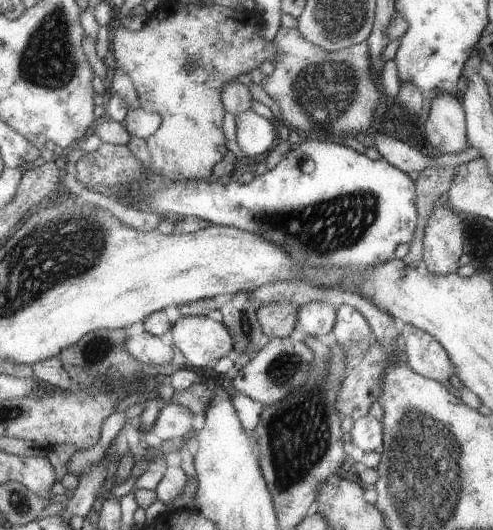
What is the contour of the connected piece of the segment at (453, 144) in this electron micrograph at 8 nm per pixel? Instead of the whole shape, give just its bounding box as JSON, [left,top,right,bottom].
[423,90,469,154]

